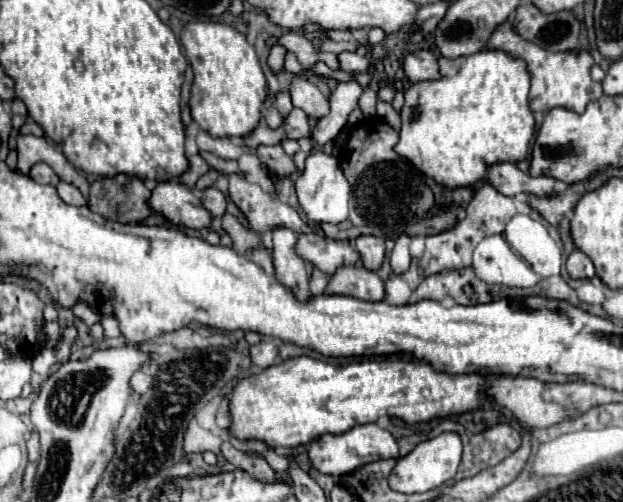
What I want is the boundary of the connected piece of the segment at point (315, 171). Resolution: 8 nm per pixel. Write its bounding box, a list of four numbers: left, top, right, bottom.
[295,150,351,222]

